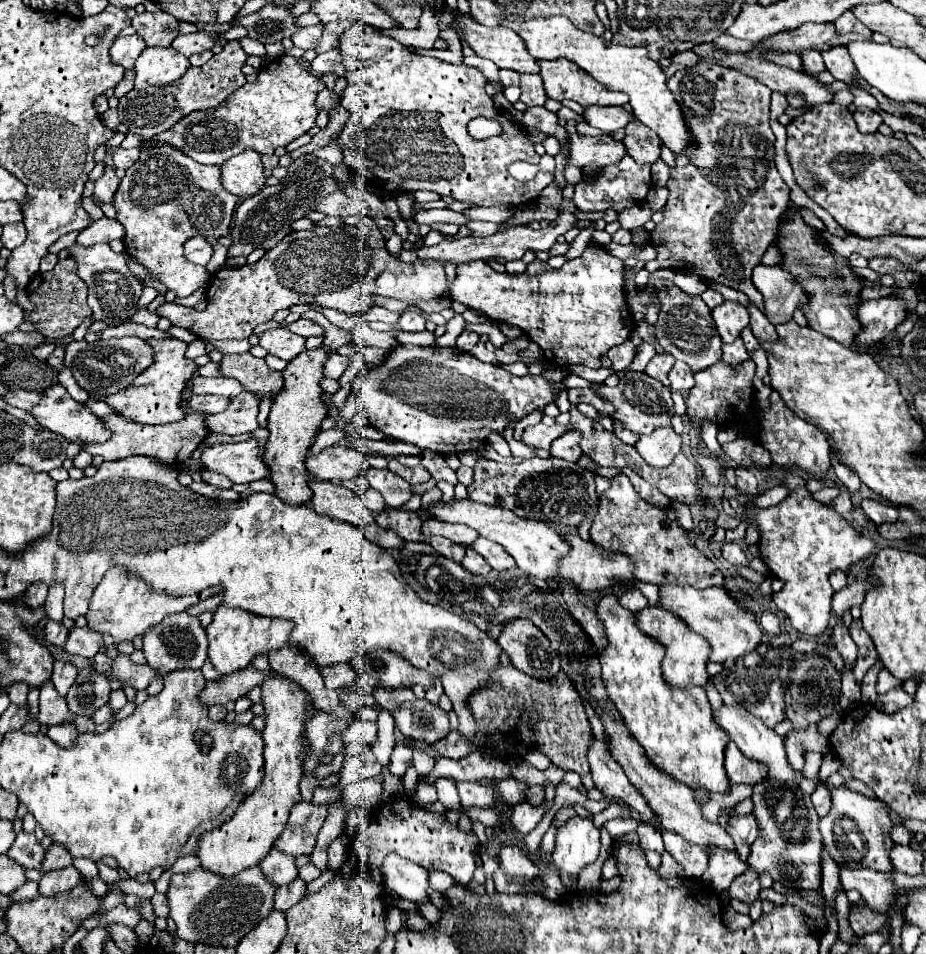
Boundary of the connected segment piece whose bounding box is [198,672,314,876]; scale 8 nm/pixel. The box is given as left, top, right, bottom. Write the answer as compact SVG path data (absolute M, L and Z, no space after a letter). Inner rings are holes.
M278 672L266 678L264 684L260 684L260 690L266 720L266 728L262 732L264 760L266 760L264 780L256 792L246 796L246 800L238 806L238 810L228 822L224 822L220 828L202 834L198 842L200 844L198 858L202 868L220 876L236 876L242 870L256 866L274 846L276 838L282 834L290 808L302 800L300 780L304 776L302 772L302 756L306 752L304 732L306 722L312 716L310 712L314 712L314 702L310 698L310 692L306 692L298 682Z

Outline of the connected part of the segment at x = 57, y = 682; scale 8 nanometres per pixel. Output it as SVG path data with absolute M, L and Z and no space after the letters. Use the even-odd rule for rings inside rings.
M56 660L54 662L54 672L52 672L52 684L58 690L60 696L66 696L68 688L74 684L76 680L76 668L70 662L64 660Z

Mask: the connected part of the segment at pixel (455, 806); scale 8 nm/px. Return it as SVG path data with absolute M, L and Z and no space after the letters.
M438 778L434 782L436 790L438 790L438 800L448 808L448 810L456 810L460 812L460 798L458 798L458 790L456 790L456 782L452 778Z

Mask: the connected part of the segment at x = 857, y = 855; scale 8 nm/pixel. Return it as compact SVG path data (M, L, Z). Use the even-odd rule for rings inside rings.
M844 786L830 788L830 792L832 792L832 810L828 812L828 816L820 818L820 832L822 832L824 844L830 850L830 856L838 864L844 864L850 868L860 864L878 872L890 872L892 870L890 848L894 846L894 842L890 840L890 828L894 826L894 822L890 820L890 812L888 812L890 808L878 798L868 798ZM842 818L850 818L856 824L856 830L850 830L850 832L842 830L840 828Z

